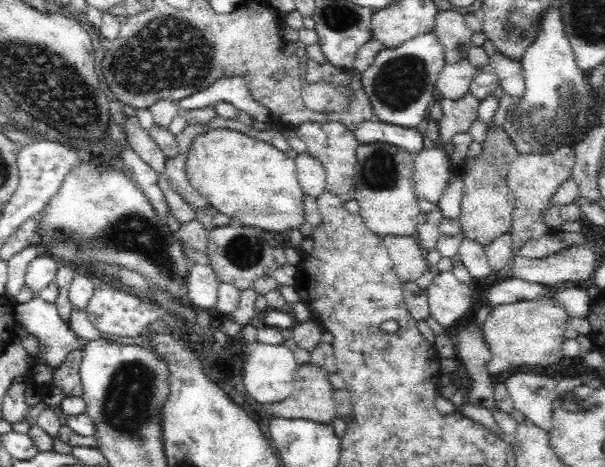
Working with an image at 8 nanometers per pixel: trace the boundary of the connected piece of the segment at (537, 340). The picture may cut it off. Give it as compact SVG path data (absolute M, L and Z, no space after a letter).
M553 298L542 300L518 300L512 304L502 304L492 308L481 330L485 346L491 357L487 371L493 374L506 372L510 368L520 370L524 366L552 366L564 357L562 344L565 340L576 339L579 335L571 325L572 317Z

